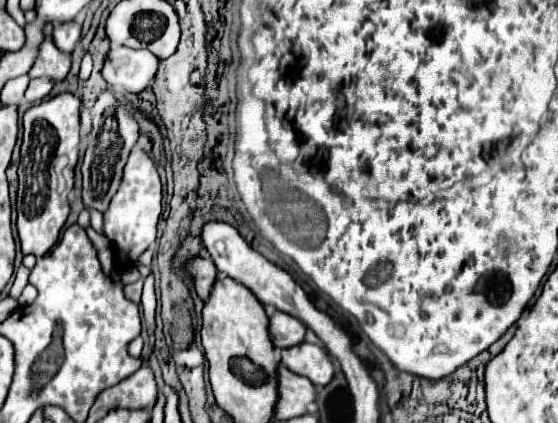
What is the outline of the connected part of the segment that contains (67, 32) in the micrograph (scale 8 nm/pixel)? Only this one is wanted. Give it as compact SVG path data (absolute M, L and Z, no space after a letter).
M69 20L69 22L63 22L63 24L55 24L55 28L53 28L53 44L61 52L67 52L67 54L73 52L79 36L81 36L81 26L75 20Z

